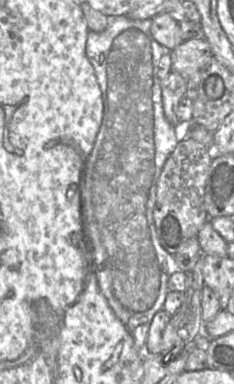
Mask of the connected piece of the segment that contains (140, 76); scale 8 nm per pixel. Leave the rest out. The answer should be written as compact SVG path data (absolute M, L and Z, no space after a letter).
M111 18L104 31L88 32L85 45L86 56L102 93L103 119L87 160L84 178L81 178L83 228L90 242L98 286L139 350L145 347L154 315L164 308L170 276L182 271L174 255L162 247L153 218L158 179L166 160L183 138L165 117L158 66L167 50L154 39L151 26L151 19Z

